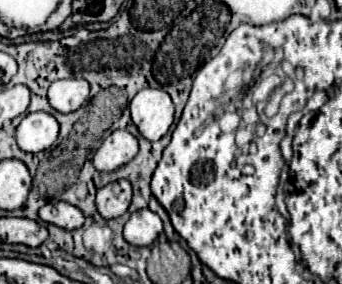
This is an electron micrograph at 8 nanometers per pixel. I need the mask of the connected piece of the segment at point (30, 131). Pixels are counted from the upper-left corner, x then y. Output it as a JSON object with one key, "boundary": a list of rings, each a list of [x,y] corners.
{"boundary":[[[47,112],[27,114],[17,128],[17,144],[27,154],[37,154],[55,144],[59,122]]]}

